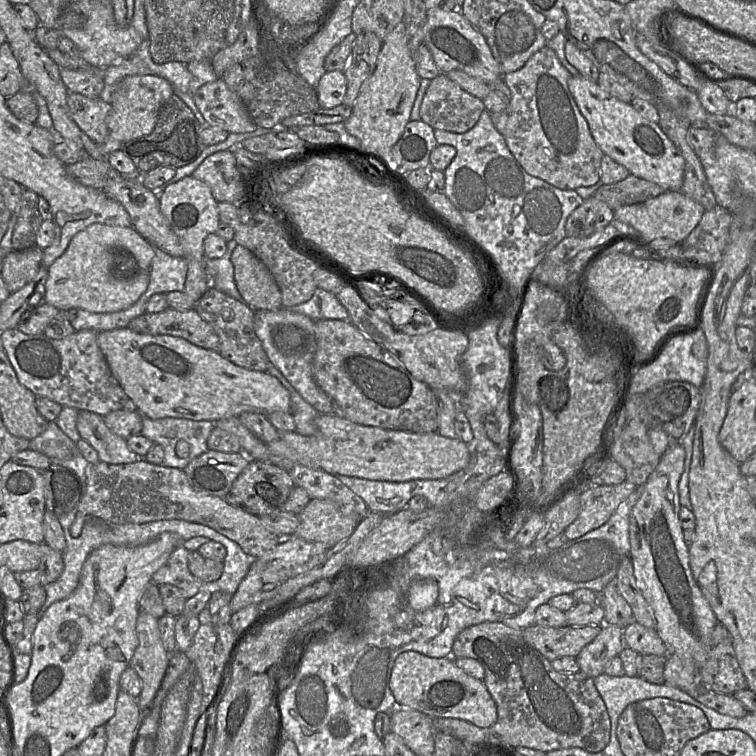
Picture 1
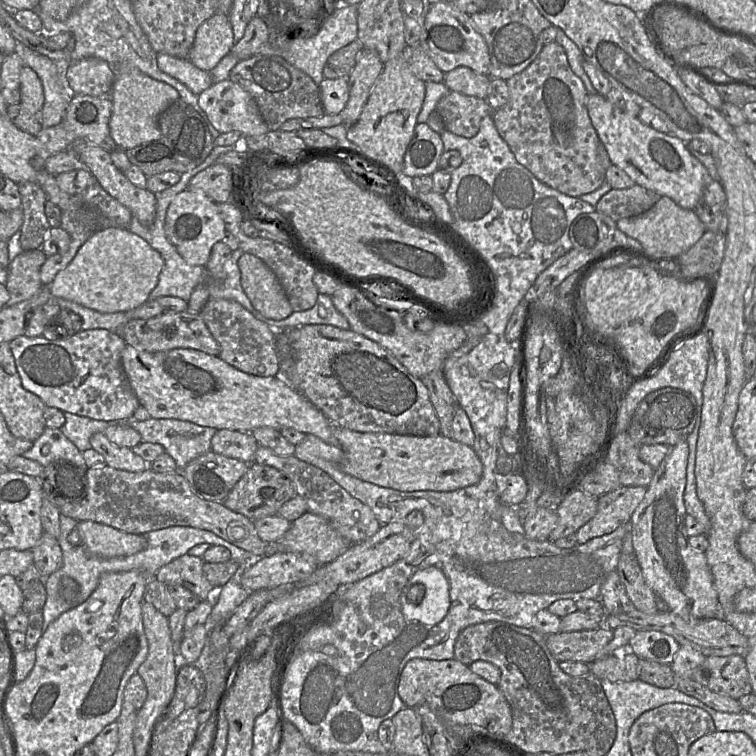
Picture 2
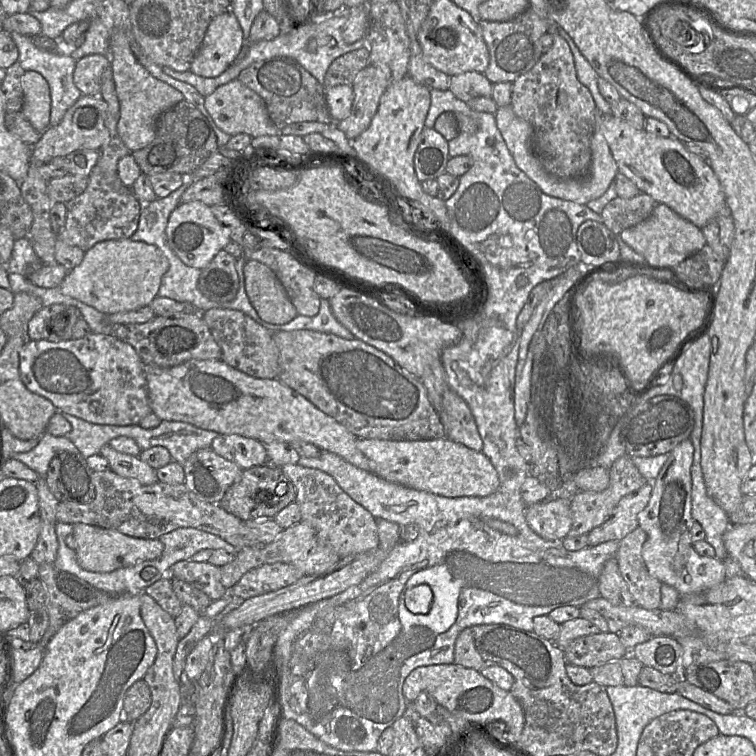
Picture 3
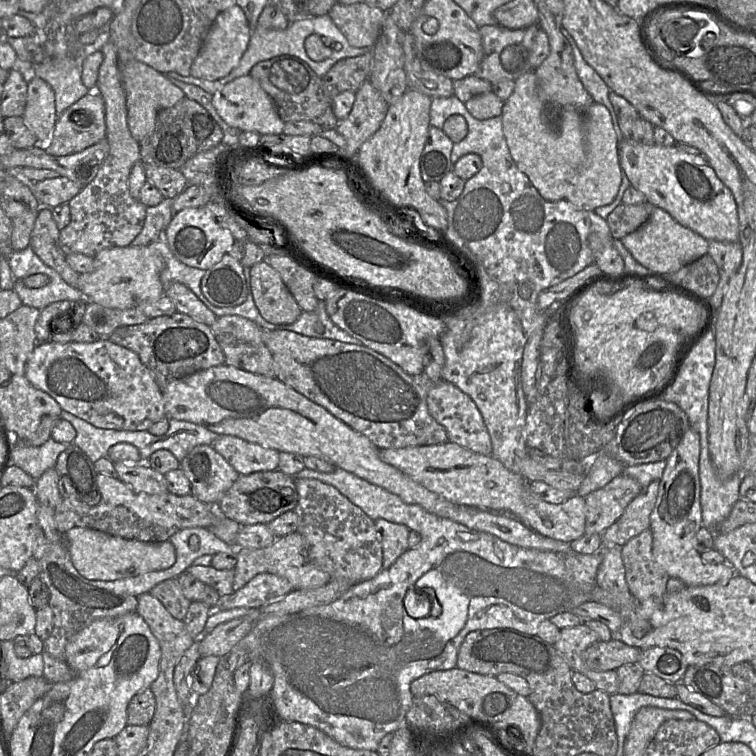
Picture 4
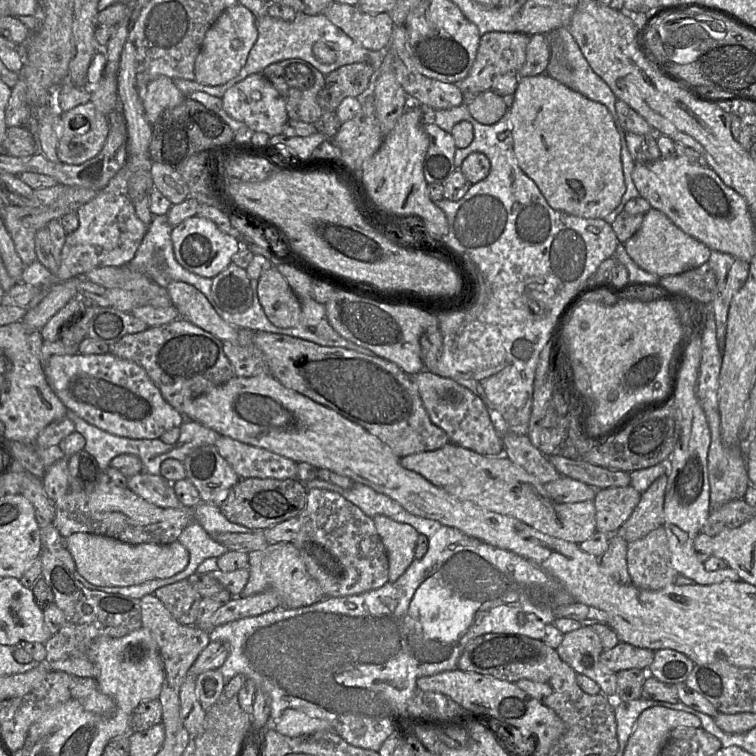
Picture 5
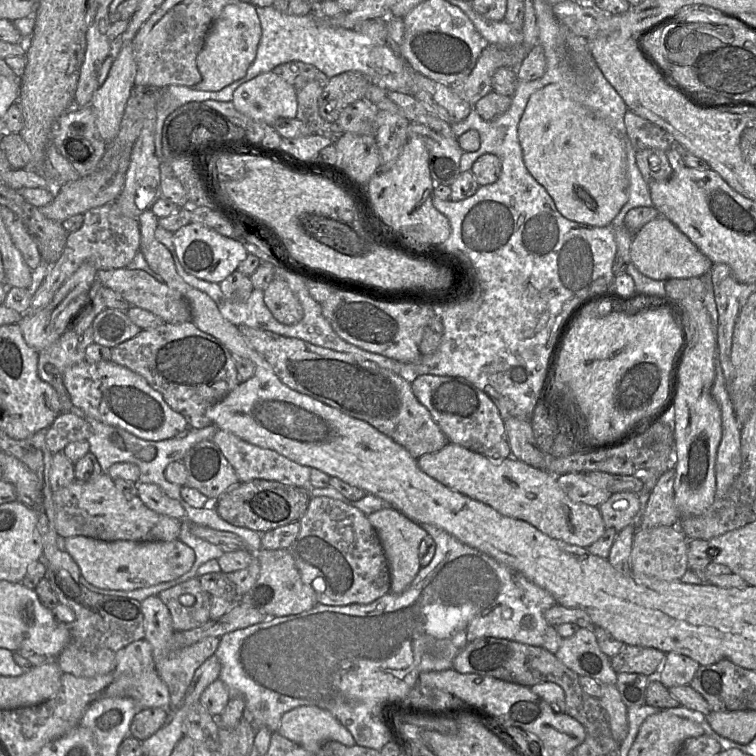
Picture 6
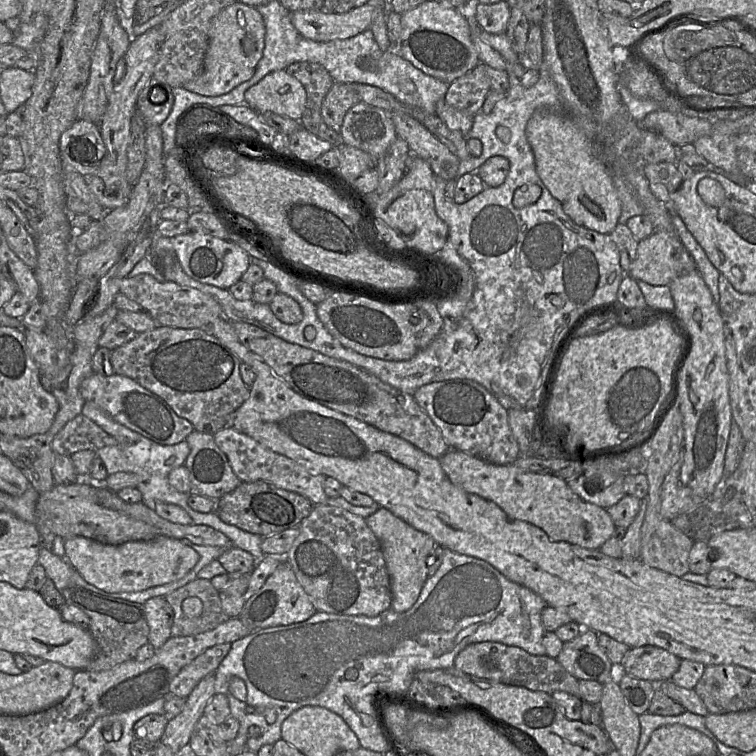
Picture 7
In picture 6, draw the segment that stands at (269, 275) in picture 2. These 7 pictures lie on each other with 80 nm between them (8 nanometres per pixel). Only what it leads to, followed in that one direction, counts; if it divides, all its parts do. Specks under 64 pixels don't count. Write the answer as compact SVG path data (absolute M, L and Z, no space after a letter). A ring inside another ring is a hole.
M273 279L263 290L263 295L266 306L280 323L295 325L302 320L304 316L302 305L286 281Z

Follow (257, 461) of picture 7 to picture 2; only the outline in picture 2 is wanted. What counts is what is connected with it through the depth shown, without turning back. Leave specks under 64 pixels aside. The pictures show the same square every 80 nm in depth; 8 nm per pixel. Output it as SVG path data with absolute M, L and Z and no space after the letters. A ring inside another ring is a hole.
M217 430L211 439L211 451L241 460L248 465L255 463L257 448L258 443L251 433L236 430Z

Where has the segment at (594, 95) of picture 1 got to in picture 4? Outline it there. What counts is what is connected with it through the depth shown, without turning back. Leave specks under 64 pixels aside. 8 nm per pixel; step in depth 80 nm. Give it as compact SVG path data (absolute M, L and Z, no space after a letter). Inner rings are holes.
M624 139L619 141L618 154L621 169L631 186L640 191L651 205L665 210L679 224L708 241L739 242L739 220L733 194L709 165L697 164L695 156L679 150L676 145L646 145Z

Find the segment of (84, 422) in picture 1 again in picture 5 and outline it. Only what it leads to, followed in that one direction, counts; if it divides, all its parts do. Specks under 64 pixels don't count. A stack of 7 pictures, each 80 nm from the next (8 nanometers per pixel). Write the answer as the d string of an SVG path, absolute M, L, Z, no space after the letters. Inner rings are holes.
M140 472L127 478L128 488L147 502L162 508L178 508L181 505L172 483L161 475Z

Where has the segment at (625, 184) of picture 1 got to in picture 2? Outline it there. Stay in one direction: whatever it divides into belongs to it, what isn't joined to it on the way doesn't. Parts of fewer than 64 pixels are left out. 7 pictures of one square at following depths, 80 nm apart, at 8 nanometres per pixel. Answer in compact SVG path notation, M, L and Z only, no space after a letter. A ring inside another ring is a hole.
M640 185L626 189L611 189L597 203L596 211L610 217L614 222L636 217L648 211L660 199L660 195Z

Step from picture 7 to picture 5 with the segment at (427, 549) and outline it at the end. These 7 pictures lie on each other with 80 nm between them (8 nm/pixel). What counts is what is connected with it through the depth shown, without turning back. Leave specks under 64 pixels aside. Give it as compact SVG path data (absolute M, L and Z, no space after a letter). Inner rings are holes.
M384 515L373 518L388 559L389 582L396 581L415 559L418 531L411 525Z

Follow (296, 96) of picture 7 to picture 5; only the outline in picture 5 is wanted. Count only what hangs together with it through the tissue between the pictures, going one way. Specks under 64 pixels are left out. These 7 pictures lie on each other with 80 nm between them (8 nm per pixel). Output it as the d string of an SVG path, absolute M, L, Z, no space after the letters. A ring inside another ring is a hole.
M262 73L252 74L229 88L222 97L222 103L232 118L255 132L265 132L271 137L282 134L289 119L284 98Z

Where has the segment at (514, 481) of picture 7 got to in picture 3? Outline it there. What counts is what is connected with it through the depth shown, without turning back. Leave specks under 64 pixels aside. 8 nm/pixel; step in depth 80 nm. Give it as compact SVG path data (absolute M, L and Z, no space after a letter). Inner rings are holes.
M357 438L357 448L374 464L377 476L390 483L445 497L486 497L500 485L490 459L447 438L429 440L381 440ZM549 498L528 505L525 518L530 528L545 540L566 538L572 525L570 498Z

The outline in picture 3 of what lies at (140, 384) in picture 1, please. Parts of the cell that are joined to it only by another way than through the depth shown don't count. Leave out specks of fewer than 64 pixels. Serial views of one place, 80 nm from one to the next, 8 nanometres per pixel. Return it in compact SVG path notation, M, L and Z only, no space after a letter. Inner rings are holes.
M190 360L162 368L144 364L152 412L162 421L182 421L218 434L238 434L261 443L305 441L332 452L355 467L374 472L374 464L357 448L357 437L278 378L261 379L220 360Z

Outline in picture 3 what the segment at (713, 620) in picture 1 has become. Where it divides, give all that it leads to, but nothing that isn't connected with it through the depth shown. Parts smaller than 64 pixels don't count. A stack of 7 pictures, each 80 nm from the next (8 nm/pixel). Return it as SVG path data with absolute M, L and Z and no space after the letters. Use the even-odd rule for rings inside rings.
M689 439L678 444L668 456L658 476L653 483L650 500L643 511L638 515L638 527L647 535L642 546L642 557L649 574L658 579L662 584L674 587L681 596L702 592L723 583L727 577L727 571L722 561L716 558L699 555L693 548L690 539L690 529L694 523L692 517L692 480L691 466L693 462L694 447Z

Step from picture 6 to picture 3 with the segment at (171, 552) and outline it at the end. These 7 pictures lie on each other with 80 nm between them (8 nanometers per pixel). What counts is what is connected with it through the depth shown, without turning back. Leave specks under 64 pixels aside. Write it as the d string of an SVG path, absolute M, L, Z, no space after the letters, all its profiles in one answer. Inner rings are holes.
M75 523L72 534L76 541L78 564L92 572L111 572L145 560L153 560L160 557L164 550L164 545L159 539L135 538L116 530L89 524Z

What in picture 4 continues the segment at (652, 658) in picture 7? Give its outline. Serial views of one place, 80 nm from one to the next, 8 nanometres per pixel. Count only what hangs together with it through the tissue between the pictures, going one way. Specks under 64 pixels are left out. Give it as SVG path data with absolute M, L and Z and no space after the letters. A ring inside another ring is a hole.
M619 638L599 640L582 653L585 664L596 671L616 670L624 664L637 663L640 656L640 649L625 644Z

